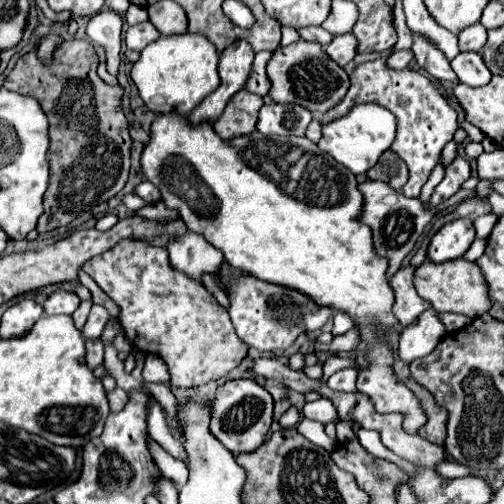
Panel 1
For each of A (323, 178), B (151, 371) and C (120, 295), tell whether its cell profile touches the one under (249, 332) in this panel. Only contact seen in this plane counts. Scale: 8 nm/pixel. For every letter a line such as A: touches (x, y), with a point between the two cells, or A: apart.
A: touches (291, 288)
B: apart
C: touches (236, 332)

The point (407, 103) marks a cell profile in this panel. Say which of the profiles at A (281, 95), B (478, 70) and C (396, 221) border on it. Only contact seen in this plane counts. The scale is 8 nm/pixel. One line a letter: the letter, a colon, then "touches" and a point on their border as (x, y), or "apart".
A: touches (340, 100)
B: apart
C: touches (408, 196)

